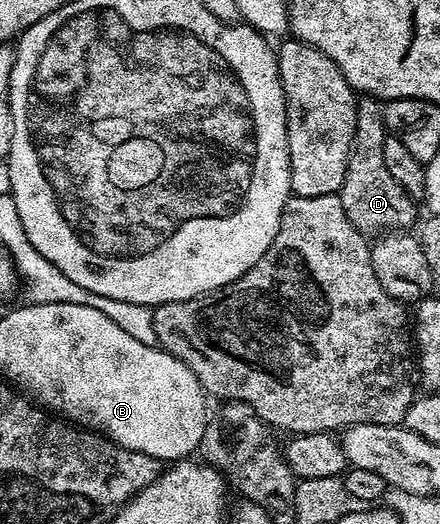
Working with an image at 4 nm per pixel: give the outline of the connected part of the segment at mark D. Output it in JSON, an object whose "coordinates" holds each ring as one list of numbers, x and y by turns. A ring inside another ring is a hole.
{"coordinates":[[364,97,356,104,356,128,354,129,354,141,352,142,352,152,348,158,348,168,344,184,341,185,338,192,342,201,342,209,346,209,346,217,358,228,365,233,396,233,401,229,408,229,412,222,415,224,416,207,414,200,405,193,402,185,390,177,390,169,386,169,386,160,382,158,382,145,386,128,384,126,384,108,381,100,375,97]]}

